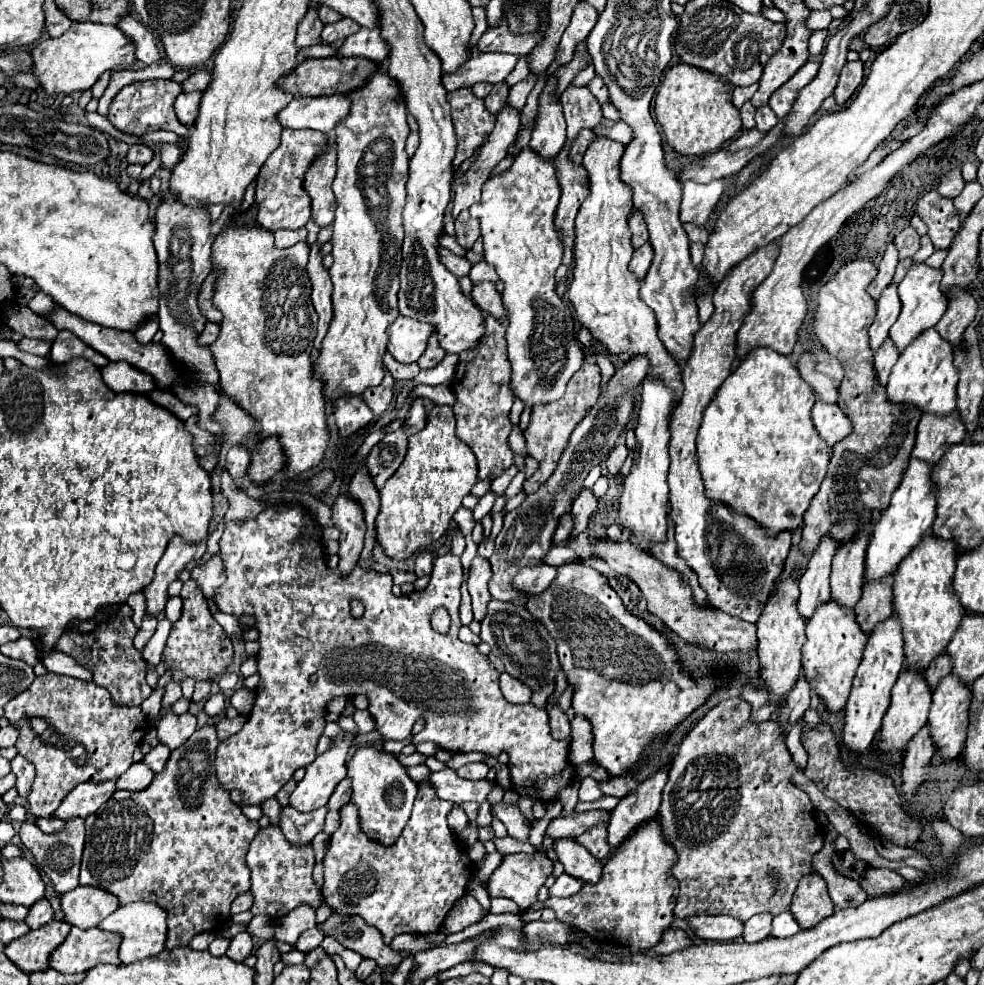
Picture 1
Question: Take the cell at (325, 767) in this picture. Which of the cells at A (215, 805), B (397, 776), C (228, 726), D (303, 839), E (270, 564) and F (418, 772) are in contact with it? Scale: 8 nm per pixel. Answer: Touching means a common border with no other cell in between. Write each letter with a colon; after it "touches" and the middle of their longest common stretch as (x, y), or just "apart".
A: apart
B: touches (347, 769)
C: apart
D: touches (306, 811)
E: touches (311, 762)
F: apart

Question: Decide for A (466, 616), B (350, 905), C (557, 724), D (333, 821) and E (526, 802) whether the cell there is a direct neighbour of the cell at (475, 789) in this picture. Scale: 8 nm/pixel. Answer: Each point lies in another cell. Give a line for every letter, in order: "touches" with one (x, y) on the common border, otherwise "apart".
A: apart
B: touches (437, 794)
C: apart
D: apart
E: apart

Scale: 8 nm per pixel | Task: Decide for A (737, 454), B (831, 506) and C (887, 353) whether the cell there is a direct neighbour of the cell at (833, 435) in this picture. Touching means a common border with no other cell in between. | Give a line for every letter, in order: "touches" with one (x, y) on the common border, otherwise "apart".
A: touches (816, 427)
B: touches (850, 422)
C: apart

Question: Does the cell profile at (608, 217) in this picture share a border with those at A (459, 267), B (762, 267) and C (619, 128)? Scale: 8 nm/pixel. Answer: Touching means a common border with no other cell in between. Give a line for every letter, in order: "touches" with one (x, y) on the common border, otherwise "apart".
A: apart
B: touches (682, 382)
C: touches (611, 138)

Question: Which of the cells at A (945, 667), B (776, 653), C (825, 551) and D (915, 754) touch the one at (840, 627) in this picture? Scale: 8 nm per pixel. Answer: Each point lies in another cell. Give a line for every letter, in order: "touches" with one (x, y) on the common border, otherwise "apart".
A: apart
B: touches (803, 646)
C: touches (816, 607)
D: apart

